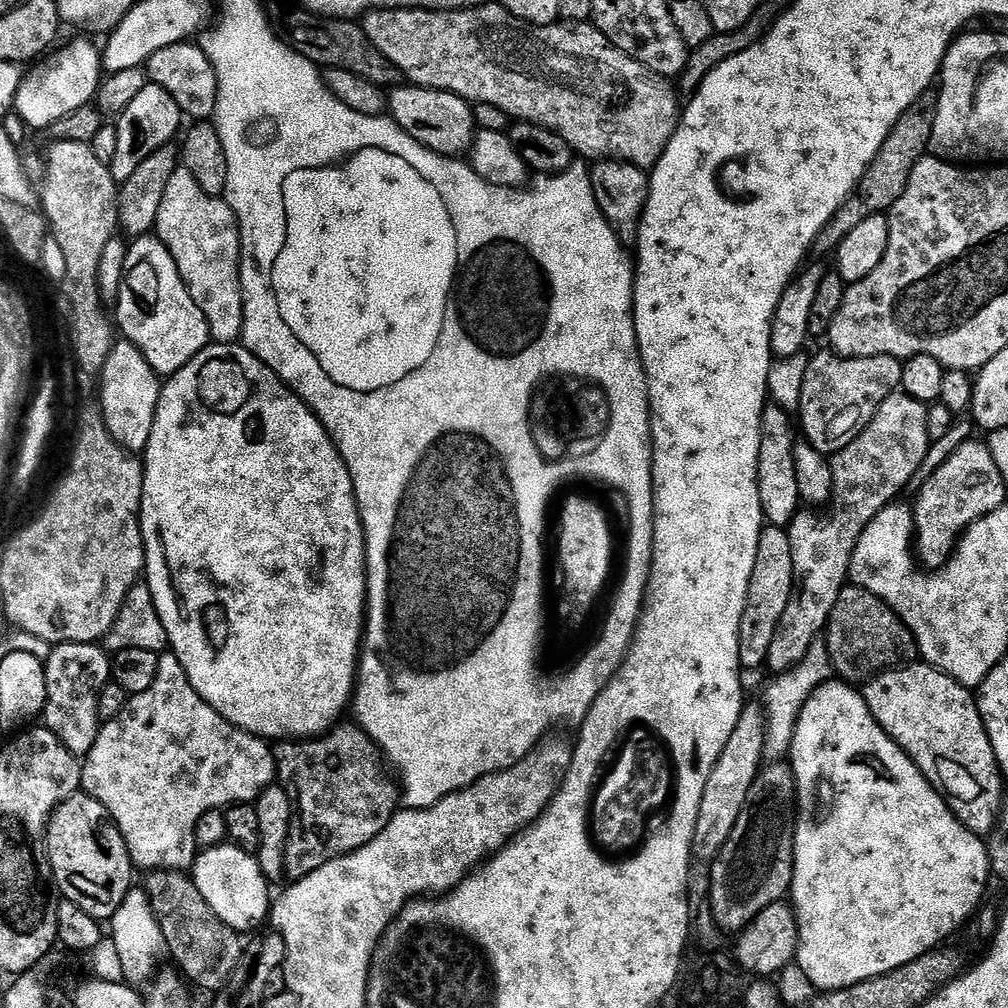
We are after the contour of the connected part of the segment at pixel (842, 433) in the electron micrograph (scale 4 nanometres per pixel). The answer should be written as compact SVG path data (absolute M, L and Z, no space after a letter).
M831 350L820 352L808 361L806 382L802 382L802 398L798 416L804 419L804 432L807 443L815 446L824 456L831 457L841 452L854 438L866 430L868 423L878 414L878 406L900 388L904 366L901 360L893 356L838 356Z

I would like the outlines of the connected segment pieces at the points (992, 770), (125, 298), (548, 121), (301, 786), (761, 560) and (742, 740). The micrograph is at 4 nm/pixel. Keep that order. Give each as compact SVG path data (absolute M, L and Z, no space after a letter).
M911 664L889 668L871 677L862 688L866 706L878 726L886 730L924 771L925 778L943 793L956 817L977 836L987 837L996 826L1006 796L1000 781L1000 764L982 722L977 697L973 689L965 688L931 664Z
M152 234L137 236L131 243L127 245L114 320L119 335L141 352L157 376L167 378L208 347L210 337L207 320L188 293L166 245Z
M480 3L477 8L385 8L378 12L367 13L363 17L362 27L368 35L368 40L391 64L396 67L405 77L408 76L413 85L418 88L437 88L440 92L452 92L463 100L473 105L489 104L498 106L509 118L515 118L520 122L529 124L541 124L544 128L554 130L566 142L570 142L573 153L589 156L589 161L601 160L626 160L629 164L637 164L645 170L651 169L660 161L660 155L666 150L670 138L676 133L678 123L678 108L676 112L676 92L672 89L673 81L667 76L660 76L654 70L650 70L642 62L638 62L632 56L626 55L621 48L615 48L596 27L588 22L557 22L537 26L525 24L523 20L516 19L503 3L488 4Z
M337 723L323 736L299 742L280 742L274 748L278 780L292 803L292 825L288 831L288 844L284 847L284 863L293 881L309 876L327 860L344 856L347 852L357 852L369 844L388 825L398 808L398 788L392 785L391 778L384 773L385 761L375 739L359 724L344 723Z
M765 526L762 538L758 538L758 558L754 562L754 574L750 578L750 590L738 630L738 658L741 669L763 669L767 665L770 642L774 642L778 622L782 622L782 614L786 614L786 606L792 600L795 586L794 553L790 551L787 531Z
M749 703L738 718L738 726L734 726L734 734L726 742L710 778L706 782L706 790L700 799L700 809L696 819L696 833L692 839L692 855L698 861L711 861L720 853L720 848L730 838L730 830L734 830L734 822L738 822L738 814L742 814L742 806L746 802L746 794L750 794L750 786L760 773L762 761L766 756L765 749L765 713L758 703Z

